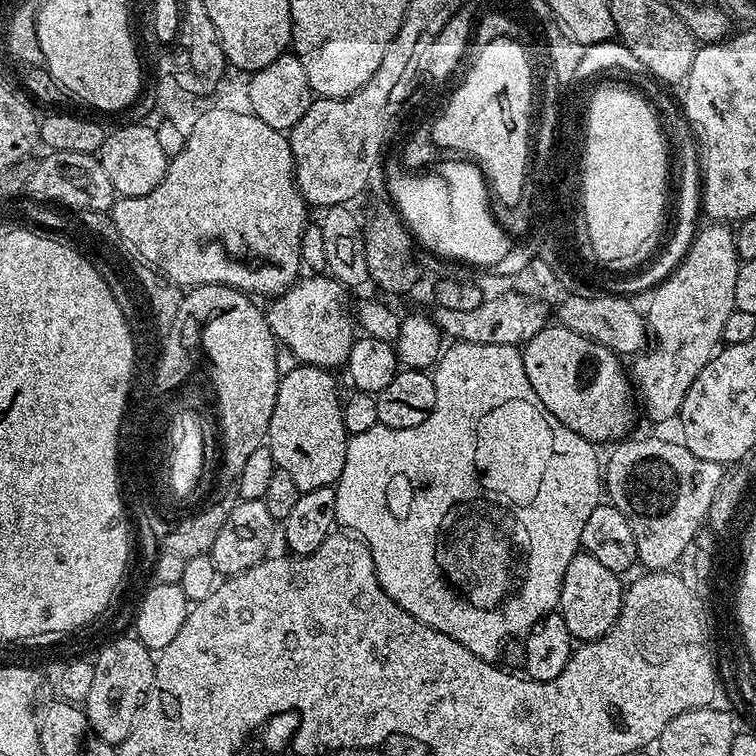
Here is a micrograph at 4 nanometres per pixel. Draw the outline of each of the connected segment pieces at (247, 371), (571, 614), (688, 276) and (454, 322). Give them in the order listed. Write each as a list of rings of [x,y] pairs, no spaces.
[[[202,284],[202,302],[206,302],[206,308],[210,310],[232,310],[217,316],[204,332],[200,332],[200,340],[204,340],[204,348],[208,348],[212,356],[213,376],[216,376],[220,393],[214,400],[214,407],[220,411],[218,428],[222,438],[218,444],[224,447],[222,470],[239,477],[250,454],[265,447],[268,438],[270,414],[274,414],[280,385],[280,375],[274,367],[278,341],[262,308],[255,304],[257,301],[249,293],[225,284]]]
[[[583,550],[566,566],[566,574],[562,578],[558,613],[566,622],[573,641],[587,642],[602,638],[614,626],[624,604],[625,585],[620,584],[621,577],[617,573],[606,570],[598,558]]]
[[[708,222],[705,225],[705,228],[703,225],[695,233],[688,252],[676,268],[660,281],[651,293],[653,296],[648,304],[648,312],[646,308],[646,323],[654,337],[654,346],[639,353],[630,364],[630,379],[638,393],[643,415],[645,412],[652,420],[675,421],[679,417],[682,398],[686,398],[686,390],[690,390],[702,366],[706,366],[706,362],[711,360],[717,349],[721,347],[722,326],[726,326],[726,318],[730,318],[730,314],[736,308],[734,282],[738,278],[742,261],[736,253],[733,229],[724,222]]]
[[[504,292],[501,296],[484,298],[474,310],[450,310],[437,307],[434,321],[441,333],[453,341],[482,342],[486,346],[523,346],[534,334],[549,327],[550,308],[532,296],[520,292]]]

